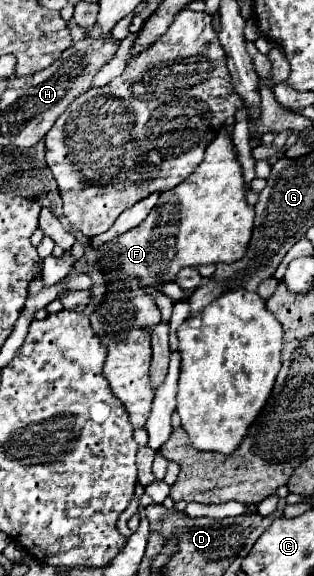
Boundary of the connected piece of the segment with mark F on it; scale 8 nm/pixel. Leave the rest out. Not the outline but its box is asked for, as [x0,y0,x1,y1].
[91,131,255,429]

